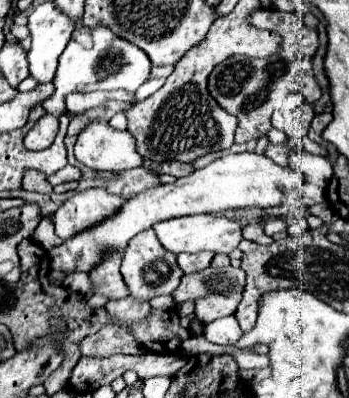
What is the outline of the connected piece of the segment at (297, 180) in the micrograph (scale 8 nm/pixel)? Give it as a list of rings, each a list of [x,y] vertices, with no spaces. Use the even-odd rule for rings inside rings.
[[[257,153],[223,155],[213,163],[209,163],[207,167],[177,179],[173,185],[159,185],[131,197],[117,215],[105,219],[101,225],[93,229],[87,229],[71,237],[61,247],[51,249],[49,251],[51,269],[59,269],[63,273],[75,273],[75,271],[89,273],[105,257],[105,251],[117,251],[117,249],[125,251],[131,237],[153,227],[159,221],[183,215],[195,215],[195,213],[213,213],[213,211],[221,213],[239,207],[259,207],[259,209],[277,207],[281,205],[283,197],[289,191],[301,187],[305,181],[307,177],[303,171],[293,167],[281,167],[265,155]]]

